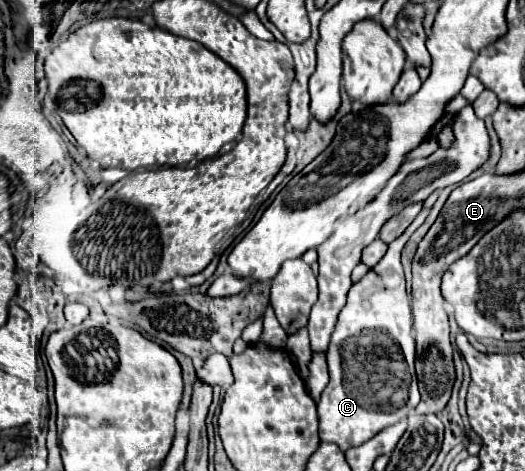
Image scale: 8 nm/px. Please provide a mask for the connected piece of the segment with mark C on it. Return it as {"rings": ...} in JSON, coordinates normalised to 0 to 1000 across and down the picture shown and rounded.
{"rings":[[[804,444],[781,482],[739,520],[728,554],[667,609],[663,639],[644,669],[621,749],[629,813],[606,856],[606,898],[610,936],[632,936],[651,958],[697,941],[731,907],[770,890],[800,856],[789,788],[792,724],[785,715],[785,656],[762,533],[815,452],[819,444]]]}

